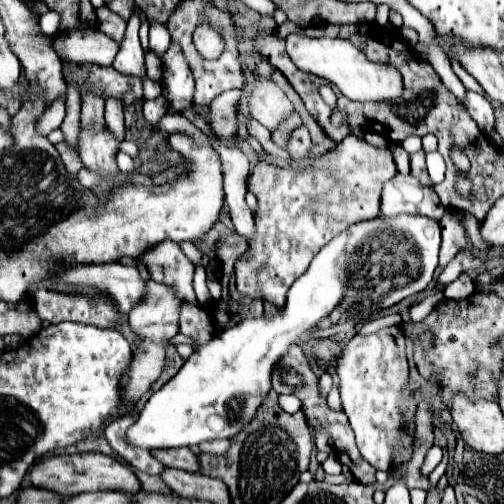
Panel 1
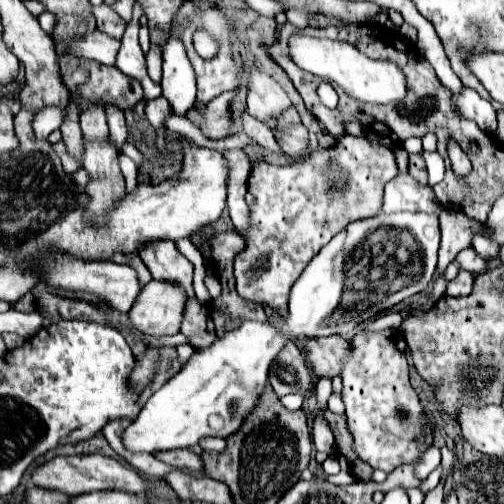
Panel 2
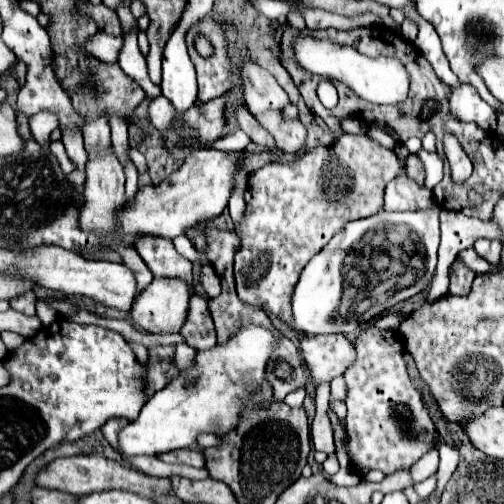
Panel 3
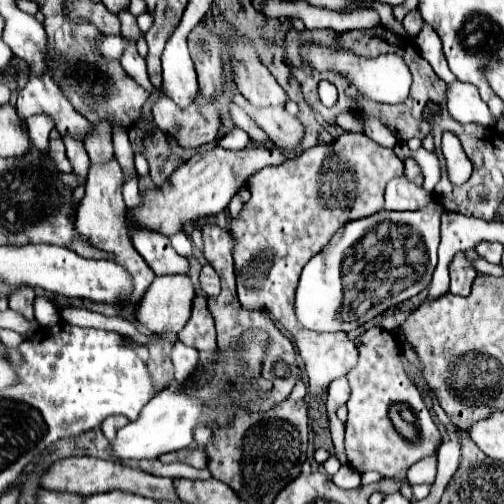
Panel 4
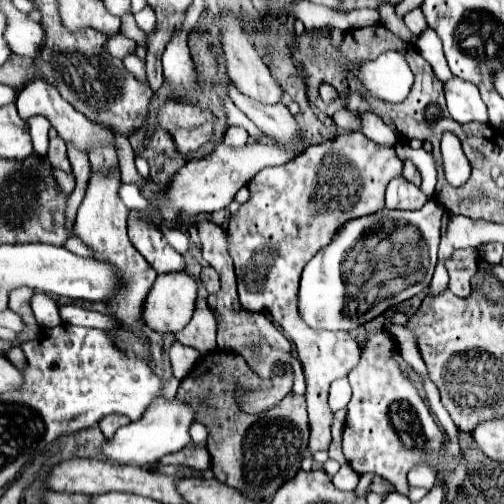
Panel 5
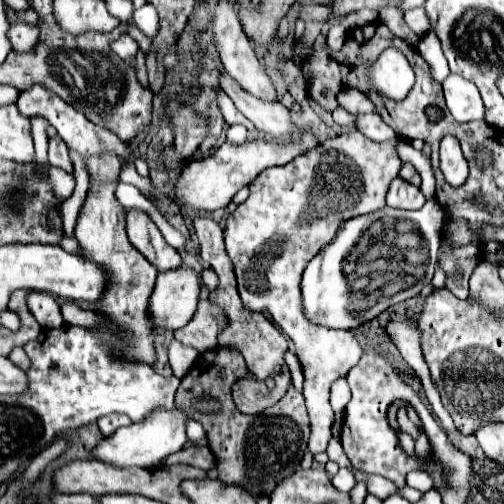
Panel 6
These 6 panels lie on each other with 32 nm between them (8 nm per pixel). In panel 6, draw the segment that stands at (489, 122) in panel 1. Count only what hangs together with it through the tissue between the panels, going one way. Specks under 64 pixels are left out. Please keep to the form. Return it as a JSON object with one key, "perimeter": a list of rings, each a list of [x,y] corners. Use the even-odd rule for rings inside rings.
{"perimeter":[[[450,74],[444,80],[442,88],[444,88],[448,110],[458,122],[484,120],[484,104],[480,100],[478,88],[472,82],[456,74]]]}

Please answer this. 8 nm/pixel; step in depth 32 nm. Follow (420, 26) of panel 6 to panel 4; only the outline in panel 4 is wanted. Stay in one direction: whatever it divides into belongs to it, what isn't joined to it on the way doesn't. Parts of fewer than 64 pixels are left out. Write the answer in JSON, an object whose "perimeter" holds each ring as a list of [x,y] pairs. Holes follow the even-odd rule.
{"perimeter":[[[412,12],[412,14],[406,14],[406,18],[404,18],[404,30],[408,32],[408,36],[415,38],[420,32],[420,26],[422,26],[422,18],[420,18],[420,14],[418,12]]]}

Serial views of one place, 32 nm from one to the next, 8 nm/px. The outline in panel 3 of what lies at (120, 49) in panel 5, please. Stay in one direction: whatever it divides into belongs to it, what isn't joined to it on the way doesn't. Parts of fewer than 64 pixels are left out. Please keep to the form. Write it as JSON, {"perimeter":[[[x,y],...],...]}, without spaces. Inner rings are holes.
{"perimeter":[[[96,32],[88,38],[88,42],[82,46],[82,52],[90,58],[98,58],[100,62],[114,64],[118,58],[118,52],[122,48],[122,38],[112,38],[108,34]]]}

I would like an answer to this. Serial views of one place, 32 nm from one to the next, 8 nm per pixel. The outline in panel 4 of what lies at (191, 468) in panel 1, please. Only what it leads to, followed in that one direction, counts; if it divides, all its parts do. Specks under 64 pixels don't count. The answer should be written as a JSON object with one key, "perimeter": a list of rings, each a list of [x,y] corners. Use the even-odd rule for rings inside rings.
{"perimeter":[[[182,448],[180,452],[170,452],[168,456],[160,456],[162,462],[184,462],[194,468],[206,468],[206,452],[202,448]]]}

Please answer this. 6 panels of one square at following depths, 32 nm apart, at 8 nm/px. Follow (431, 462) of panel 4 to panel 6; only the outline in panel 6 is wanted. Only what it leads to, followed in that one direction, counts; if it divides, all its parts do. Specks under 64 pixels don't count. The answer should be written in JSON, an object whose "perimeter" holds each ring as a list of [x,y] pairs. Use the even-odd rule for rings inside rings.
{"perimeter":[[[418,468],[418,470],[408,472],[406,484],[412,486],[412,488],[418,488],[422,492],[428,492],[432,488],[432,476],[430,476],[430,472],[426,468]]]}

